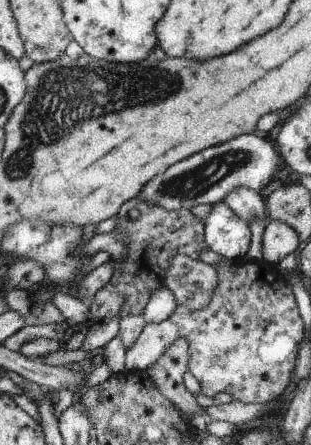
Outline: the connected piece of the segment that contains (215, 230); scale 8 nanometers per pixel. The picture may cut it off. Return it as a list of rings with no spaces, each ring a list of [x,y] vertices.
[[[224,201],[213,205],[210,214],[203,220],[204,228],[206,228],[205,238],[208,249],[230,260],[246,257],[252,242],[252,232],[249,224],[242,218],[238,218]]]

